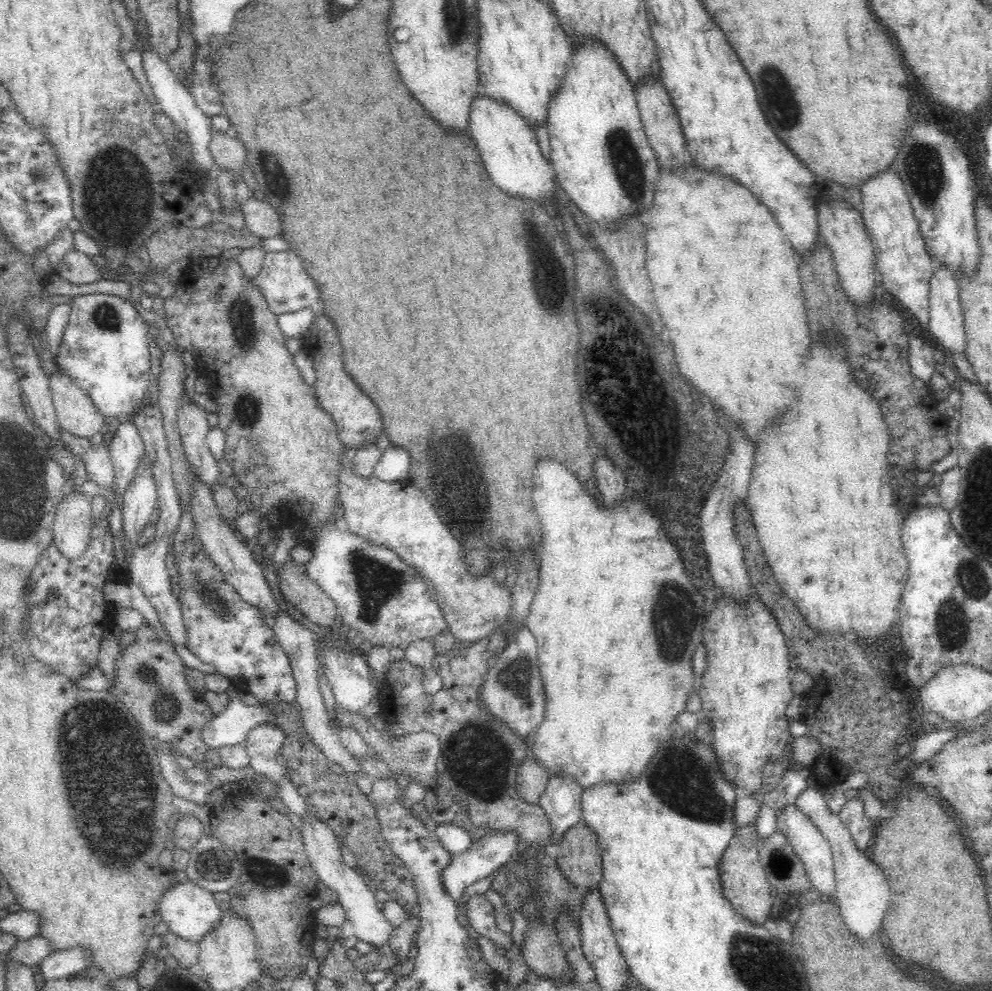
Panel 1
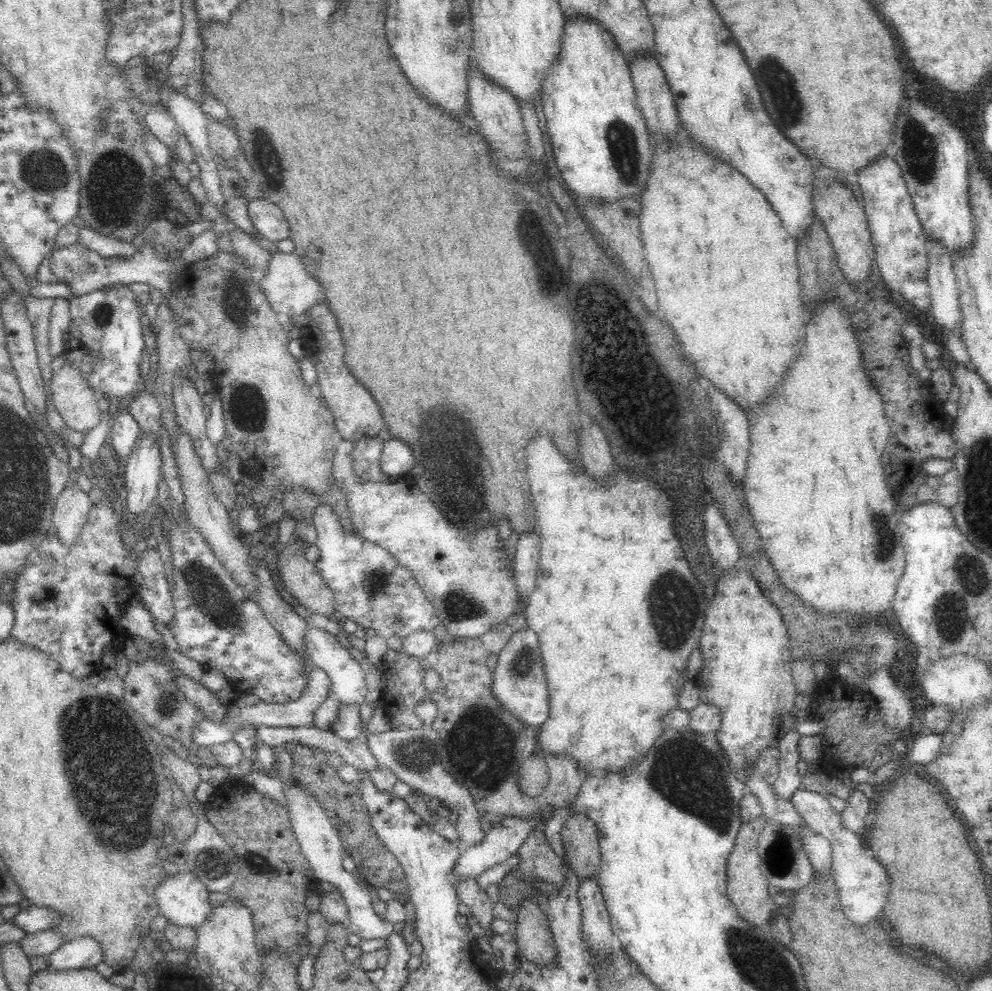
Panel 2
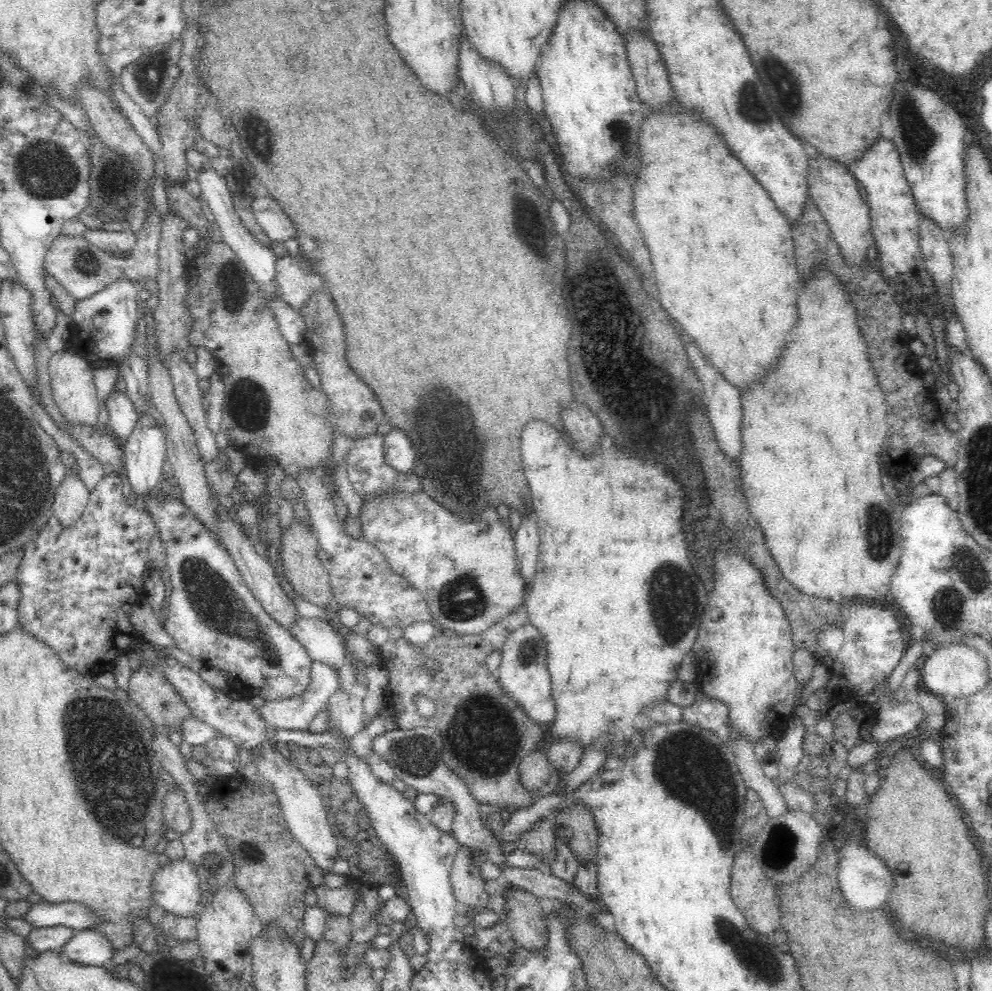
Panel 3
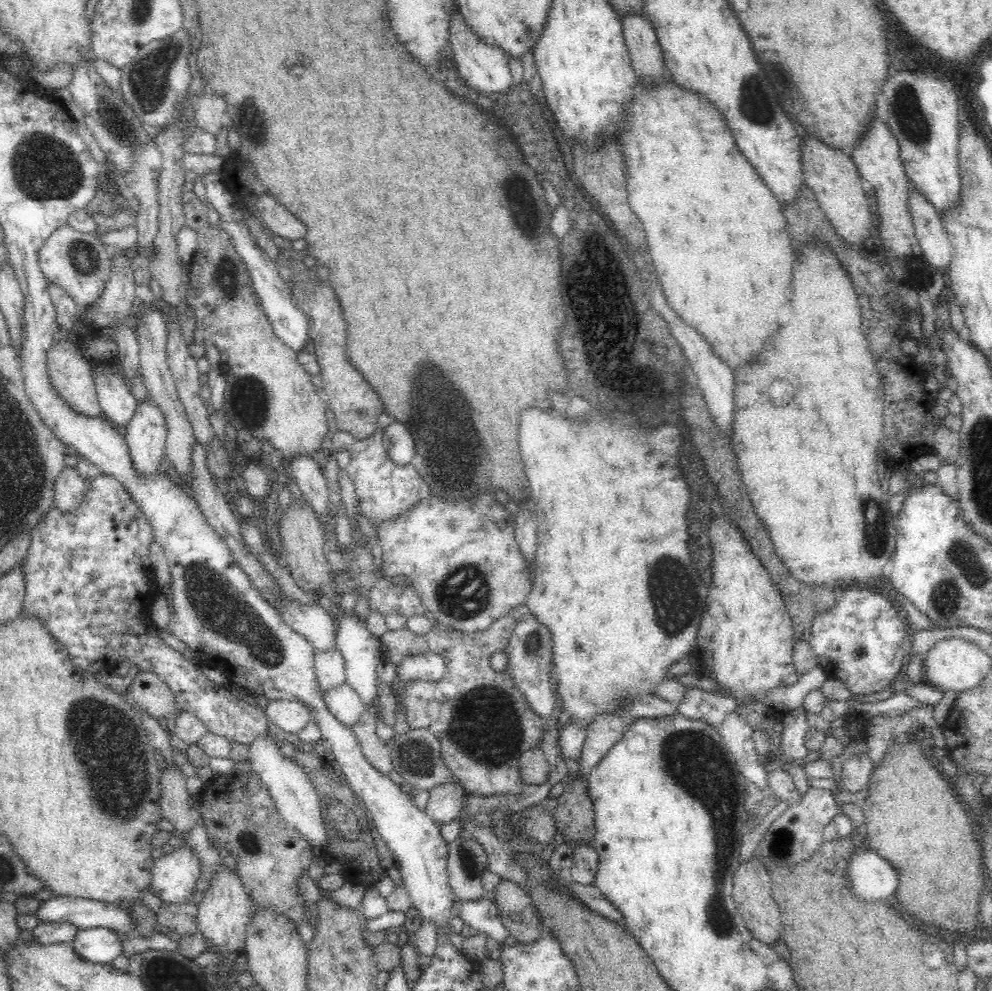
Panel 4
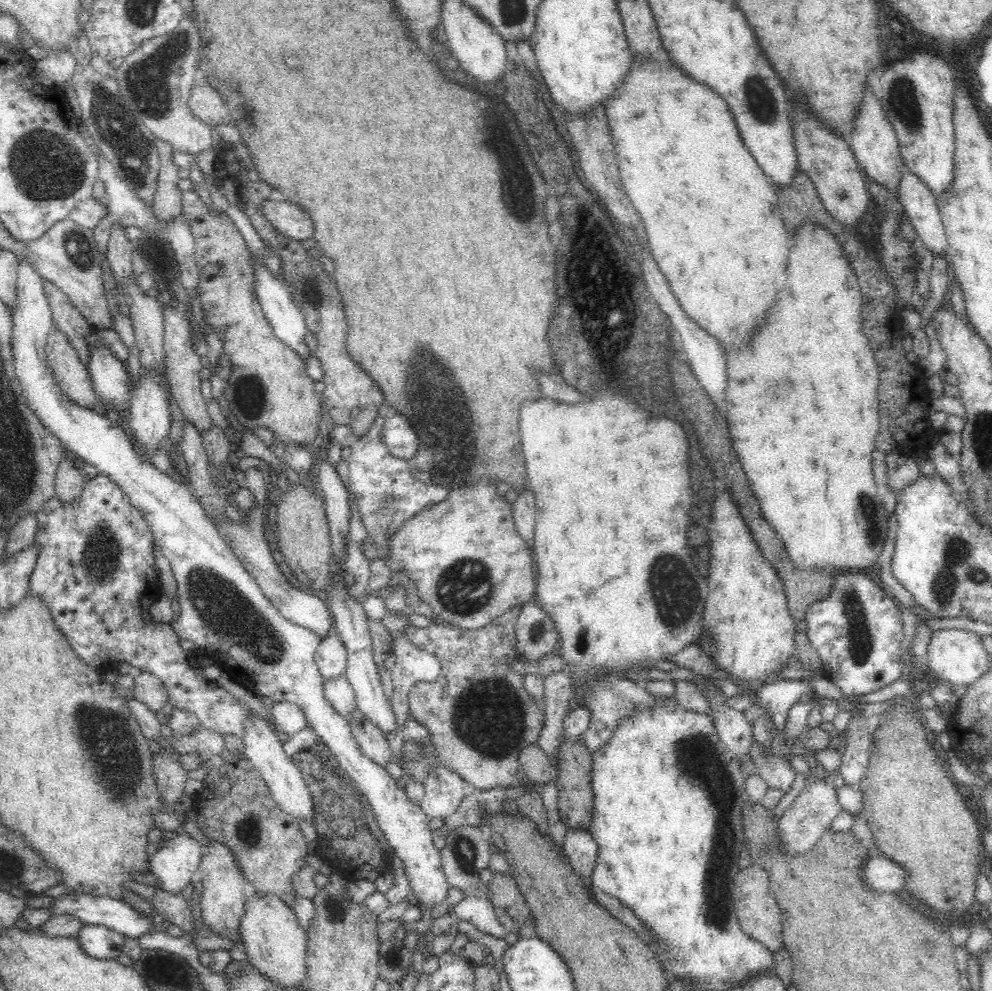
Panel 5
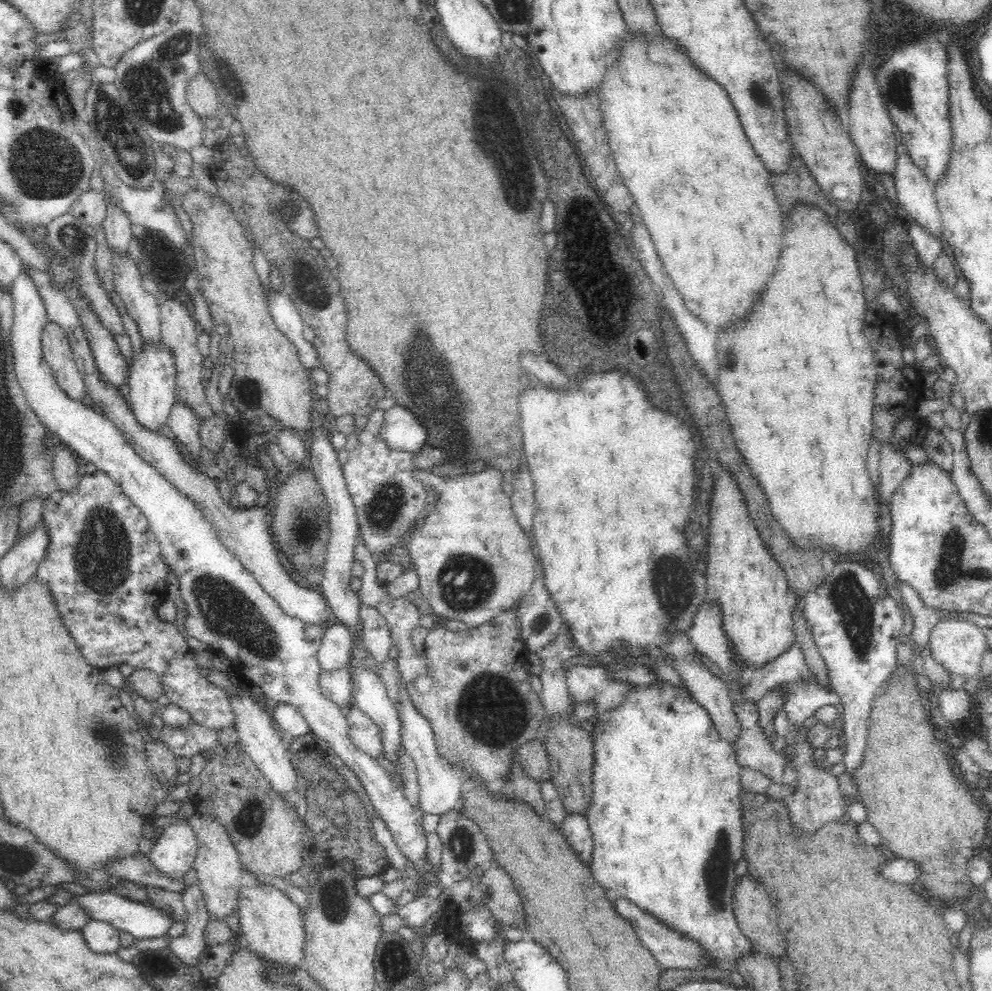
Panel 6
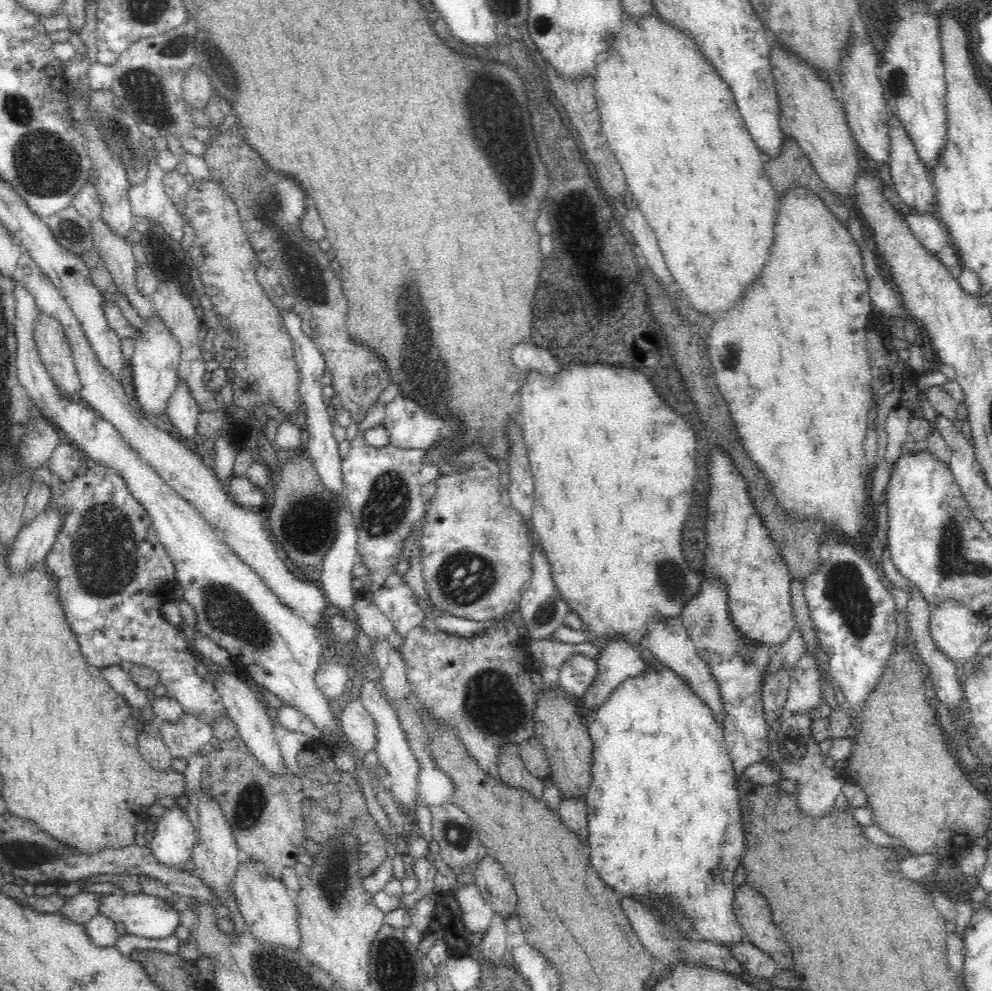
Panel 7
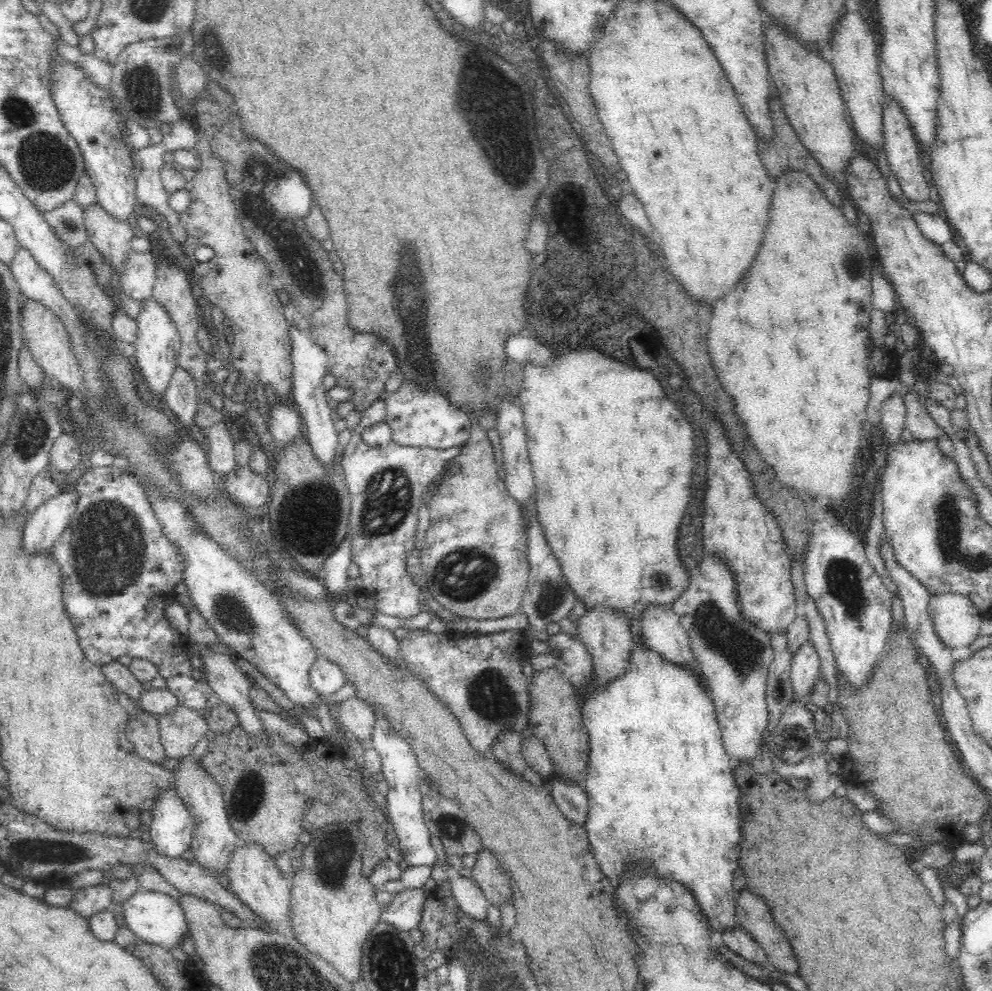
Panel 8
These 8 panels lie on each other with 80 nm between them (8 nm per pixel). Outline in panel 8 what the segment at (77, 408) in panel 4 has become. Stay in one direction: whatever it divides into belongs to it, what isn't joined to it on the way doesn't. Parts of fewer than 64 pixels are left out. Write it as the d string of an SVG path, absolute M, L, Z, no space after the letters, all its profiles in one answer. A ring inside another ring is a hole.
M26 299L26 304L23 305L20 323L23 328L23 342L32 353L34 360L43 368L45 376L48 377L48 383L68 390L80 388L82 371L72 353L72 343L64 323L44 305L30 299Z

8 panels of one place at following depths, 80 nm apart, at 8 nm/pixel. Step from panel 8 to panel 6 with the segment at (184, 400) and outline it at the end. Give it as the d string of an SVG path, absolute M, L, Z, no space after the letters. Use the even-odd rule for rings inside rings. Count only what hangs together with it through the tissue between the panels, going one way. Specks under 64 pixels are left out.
M175 403L171 408L168 421L169 431L175 436L175 441L196 466L201 466L200 454L202 452L200 422L196 419L194 411L182 403Z

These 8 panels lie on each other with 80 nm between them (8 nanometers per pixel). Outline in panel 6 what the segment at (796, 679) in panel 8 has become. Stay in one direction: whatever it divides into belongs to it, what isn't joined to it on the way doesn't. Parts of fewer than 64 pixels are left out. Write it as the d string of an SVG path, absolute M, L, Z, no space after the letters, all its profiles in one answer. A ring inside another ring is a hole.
M795 682L792 696L785 705L789 725L799 727L818 708L828 704L836 706L839 703L841 699L835 693L829 693L816 682Z

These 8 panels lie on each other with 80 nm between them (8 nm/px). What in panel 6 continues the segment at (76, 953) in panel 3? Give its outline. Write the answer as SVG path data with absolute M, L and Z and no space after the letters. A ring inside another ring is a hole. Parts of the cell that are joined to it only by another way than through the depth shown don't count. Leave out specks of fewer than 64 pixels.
M90 919L80 931L94 953L112 954L121 947L119 930L104 921Z

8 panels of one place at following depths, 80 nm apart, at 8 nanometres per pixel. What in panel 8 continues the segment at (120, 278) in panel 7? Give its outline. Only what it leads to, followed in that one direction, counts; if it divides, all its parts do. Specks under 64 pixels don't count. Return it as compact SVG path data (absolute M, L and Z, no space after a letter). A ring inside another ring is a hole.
M99 204L84 208L83 213L91 244L100 251L106 264L121 276L125 269L123 262L132 251L132 239L144 234L127 222L113 220Z

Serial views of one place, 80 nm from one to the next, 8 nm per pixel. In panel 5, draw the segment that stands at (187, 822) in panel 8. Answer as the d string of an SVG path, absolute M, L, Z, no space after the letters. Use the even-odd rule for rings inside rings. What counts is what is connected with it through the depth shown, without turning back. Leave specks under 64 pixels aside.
M176 831L166 837L168 844L159 848L154 855L149 857L150 870L158 879L156 890L166 891L174 895L182 894L183 890L192 884L191 878L198 872L202 858L202 841L197 839L197 834L191 835Z

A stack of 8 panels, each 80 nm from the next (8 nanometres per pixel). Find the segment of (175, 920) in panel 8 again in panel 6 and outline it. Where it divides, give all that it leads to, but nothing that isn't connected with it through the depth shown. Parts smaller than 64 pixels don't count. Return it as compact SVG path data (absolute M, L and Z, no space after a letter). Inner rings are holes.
M113 892L74 894L70 899L70 903L78 903L88 914L88 920L104 921L119 931L123 930L132 934L135 939L152 939L165 936L164 934L173 923L171 916L166 911L160 910L153 905L132 902L132 900L118 896Z

